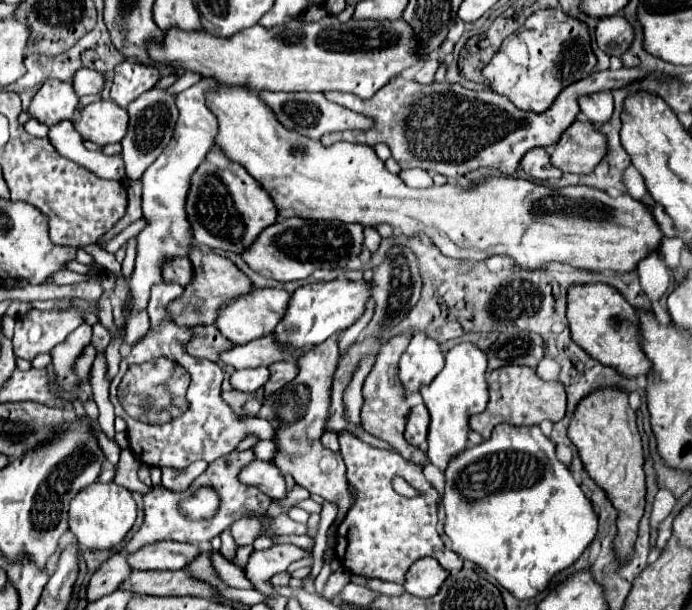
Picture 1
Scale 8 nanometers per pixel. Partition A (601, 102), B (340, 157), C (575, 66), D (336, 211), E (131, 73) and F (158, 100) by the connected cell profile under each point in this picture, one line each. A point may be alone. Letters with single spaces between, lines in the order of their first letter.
A
B D
C
E
F

